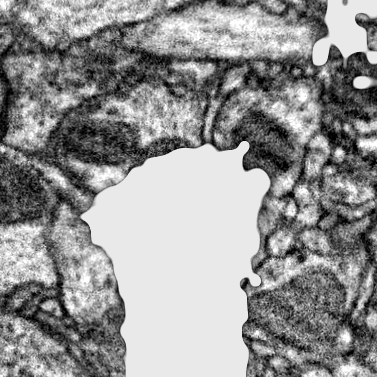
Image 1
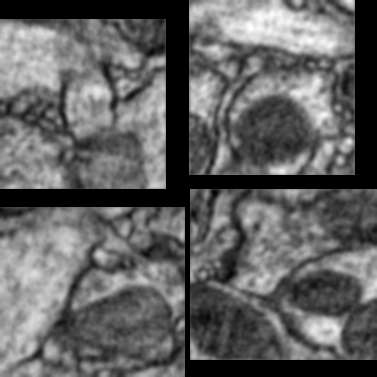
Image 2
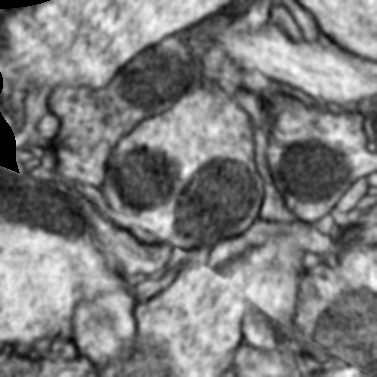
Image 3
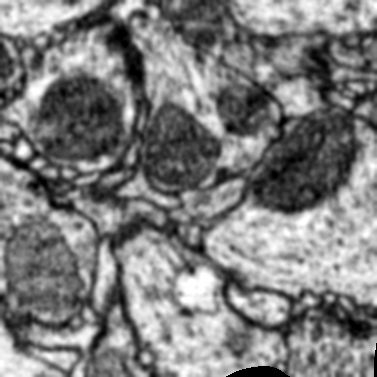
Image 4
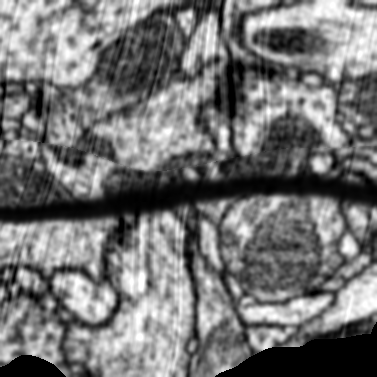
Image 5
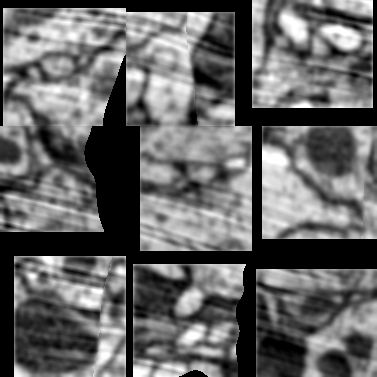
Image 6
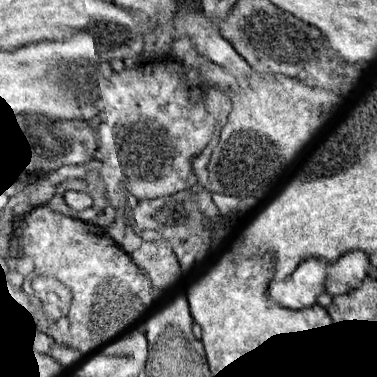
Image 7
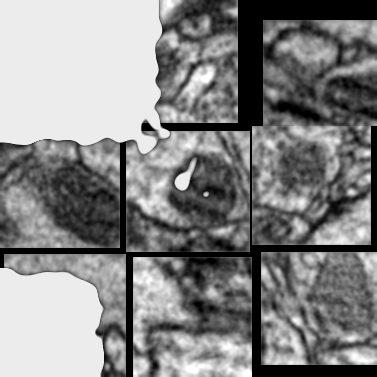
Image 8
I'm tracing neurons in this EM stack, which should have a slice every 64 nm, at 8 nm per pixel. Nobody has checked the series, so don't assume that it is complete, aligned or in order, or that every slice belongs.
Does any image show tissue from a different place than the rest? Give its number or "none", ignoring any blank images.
6

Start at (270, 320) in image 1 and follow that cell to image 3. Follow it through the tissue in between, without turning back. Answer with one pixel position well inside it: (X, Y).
(352, 323)

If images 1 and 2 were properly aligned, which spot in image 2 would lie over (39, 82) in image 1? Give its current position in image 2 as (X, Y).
(278, 234)

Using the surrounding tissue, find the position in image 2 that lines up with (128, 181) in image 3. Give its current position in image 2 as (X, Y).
(305, 292)

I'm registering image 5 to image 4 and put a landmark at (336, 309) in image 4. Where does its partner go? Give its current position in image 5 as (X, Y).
(2, 286)

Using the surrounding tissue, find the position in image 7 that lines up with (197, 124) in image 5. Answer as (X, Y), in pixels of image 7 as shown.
(228, 105)

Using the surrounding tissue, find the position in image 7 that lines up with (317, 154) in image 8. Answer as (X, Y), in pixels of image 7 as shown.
(125, 133)

